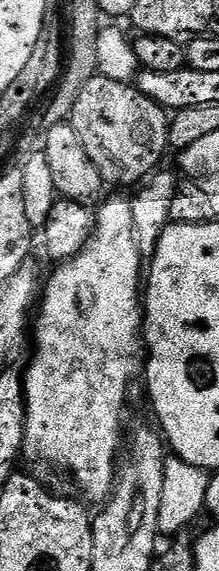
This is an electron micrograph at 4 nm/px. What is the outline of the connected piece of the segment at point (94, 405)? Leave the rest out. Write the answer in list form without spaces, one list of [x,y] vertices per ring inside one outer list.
[[[108,196],[106,200],[104,200],[102,204],[98,206],[98,208],[100,207],[99,213],[97,209],[97,212],[94,214],[93,218],[95,221],[95,227],[94,229],[92,229],[91,237],[85,243],[85,247],[82,249],[82,251],[80,251],[80,253],[77,254],[76,257],[70,258],[62,262],[62,264],[60,264],[58,268],[56,268],[59,270],[57,270],[56,273],[53,274],[52,277],[48,279],[47,290],[45,291],[44,289],[42,290],[41,297],[43,295],[43,306],[41,306],[39,309],[39,318],[37,318],[36,321],[34,318],[33,321],[33,327],[35,323],[35,354],[33,354],[31,357],[31,366],[29,367],[26,366],[25,376],[23,379],[23,394],[25,395],[25,399],[27,400],[27,422],[25,423],[25,439],[23,440],[22,456],[24,458],[28,457],[28,459],[31,461],[43,460],[45,464],[52,465],[52,467],[55,469],[64,469],[65,472],[72,473],[72,475],[75,476],[76,487],[79,488],[80,491],[84,493],[84,495],[82,494],[82,496],[86,498],[88,502],[99,501],[98,503],[106,502],[107,498],[110,497],[111,495],[112,489],[115,488],[115,479],[117,476],[117,458],[120,456],[121,450],[124,448],[125,445],[125,429],[123,433],[123,412],[125,412],[127,409],[127,385],[133,384],[134,381],[138,379],[138,377],[140,380],[141,374],[144,372],[145,369],[145,341],[144,338],[141,336],[145,305],[144,302],[141,300],[141,273],[139,277],[139,261],[141,262],[141,254],[139,248],[137,247],[137,243],[135,242],[135,232],[133,231],[133,211],[131,210],[131,202],[130,200],[128,200],[126,196],[124,198],[109,197],[110,196]]]

